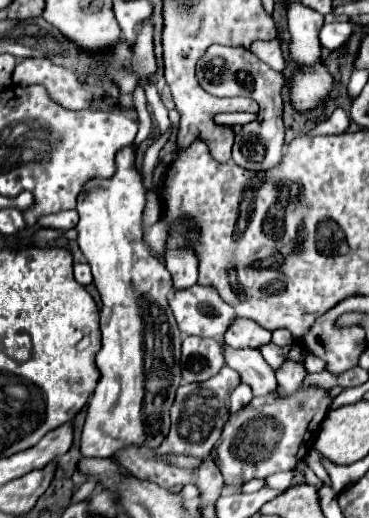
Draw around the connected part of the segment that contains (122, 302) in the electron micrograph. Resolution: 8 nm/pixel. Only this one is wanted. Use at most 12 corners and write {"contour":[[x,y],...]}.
{"contour":[[138,149],[78,195],[102,297],[84,457],[156,447],[182,335]]}

